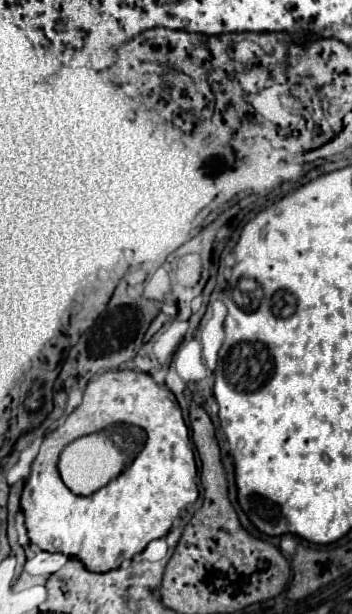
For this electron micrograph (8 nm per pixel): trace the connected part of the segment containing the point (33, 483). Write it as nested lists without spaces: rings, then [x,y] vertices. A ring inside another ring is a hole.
[[[133,370],[103,372],[91,380],[81,406],[67,416],[63,426],[45,438],[33,460],[31,476],[21,494],[21,510],[31,544],[45,552],[61,552],[77,558],[89,572],[105,574],[115,570],[121,560],[141,554],[151,540],[167,536],[179,512],[199,496],[189,433],[175,396],[163,384],[153,382],[149,374]],[[119,422],[141,426],[147,432],[145,450],[133,460],[133,466],[125,468],[119,478],[111,480],[93,496],[73,496],[63,478],[59,478],[57,464],[63,446],[83,434],[101,432]]]

